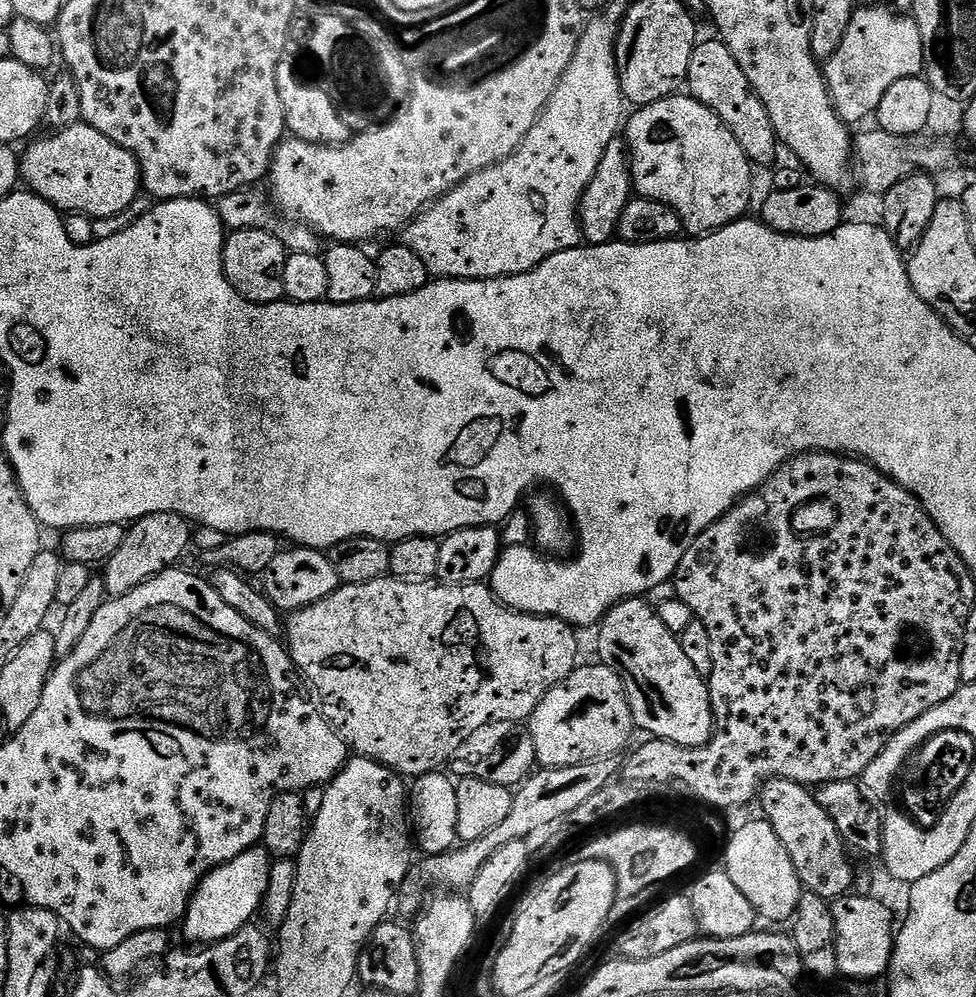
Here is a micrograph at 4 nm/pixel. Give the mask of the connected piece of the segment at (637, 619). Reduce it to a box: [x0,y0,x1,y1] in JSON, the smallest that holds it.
[596,598,712,748]

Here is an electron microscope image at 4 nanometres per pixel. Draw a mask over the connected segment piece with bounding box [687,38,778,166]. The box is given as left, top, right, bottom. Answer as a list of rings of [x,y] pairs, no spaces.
[[[719,38],[713,40],[701,39],[696,49],[690,54],[690,66],[688,67],[689,96],[693,96],[698,102],[702,102],[738,138],[738,146],[747,154],[753,165],[768,164],[776,156],[778,141],[774,122],[770,122],[770,114],[766,114],[766,106],[758,98],[758,94],[750,86],[746,74],[742,74],[742,66],[734,62],[734,54]]]

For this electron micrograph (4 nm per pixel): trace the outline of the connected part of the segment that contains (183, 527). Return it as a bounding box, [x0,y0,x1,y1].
[103,512,194,597]

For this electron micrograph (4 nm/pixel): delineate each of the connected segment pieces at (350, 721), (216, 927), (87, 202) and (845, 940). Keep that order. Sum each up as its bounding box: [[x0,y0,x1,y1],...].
[[286,575,580,778],[182,846,274,946],[20,122,141,220],[831,894,894,980]]

